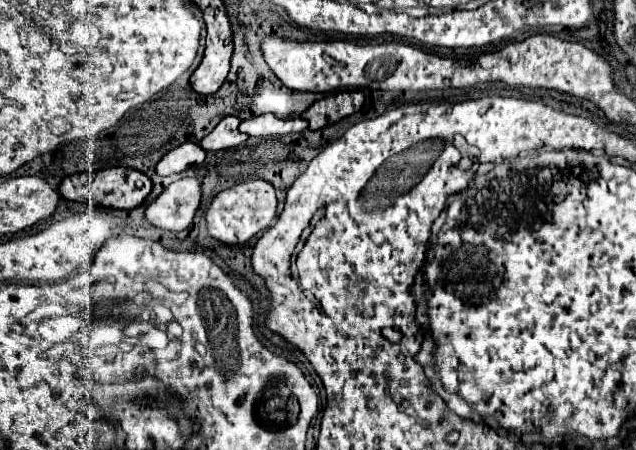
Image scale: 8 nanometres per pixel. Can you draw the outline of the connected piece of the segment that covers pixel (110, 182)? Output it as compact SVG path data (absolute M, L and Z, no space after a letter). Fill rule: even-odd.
M109 167L93 173L91 195L97 205L135 209L151 193L151 179L131 167Z

